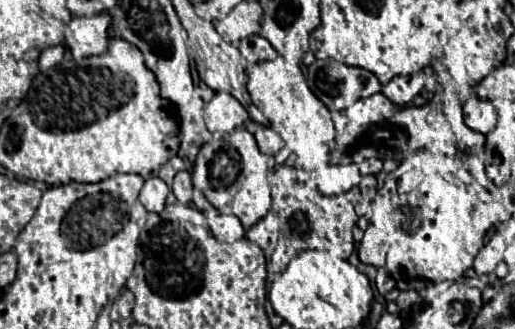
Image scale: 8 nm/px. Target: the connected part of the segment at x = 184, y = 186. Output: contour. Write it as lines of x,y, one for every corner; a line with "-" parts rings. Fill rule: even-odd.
178,171
174,181
172,181
172,193
180,203
190,203
192,201
192,183
188,171

